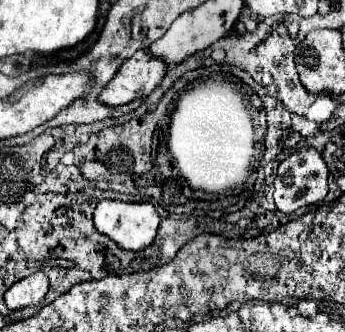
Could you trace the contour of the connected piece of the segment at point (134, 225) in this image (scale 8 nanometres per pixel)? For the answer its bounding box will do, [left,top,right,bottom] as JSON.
[95,201,159,251]

